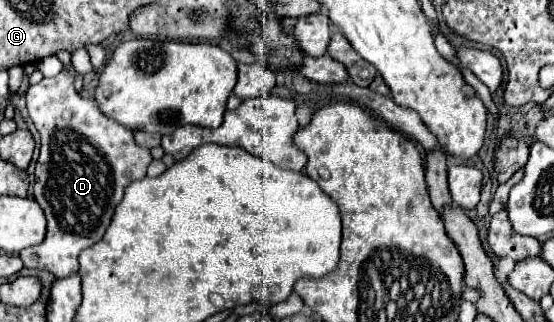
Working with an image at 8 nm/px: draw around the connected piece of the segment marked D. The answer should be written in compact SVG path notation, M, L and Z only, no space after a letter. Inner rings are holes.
M64 68L59 76L55 76L55 78L43 78L39 84L29 86L29 90L25 92L25 100L27 100L29 116L31 116L31 120L33 120L35 128L37 128L39 134L41 134L41 154L39 154L37 168L35 168L35 192L33 192L33 194L35 194L35 200L39 202L39 206L41 206L43 212L45 212L45 218L47 218L47 236L45 236L45 240L43 240L41 244L21 250L19 256L21 256L21 260L23 260L23 264L25 264L27 268L49 270L49 272L53 272L57 278L67 278L67 276L71 276L71 274L75 274L75 272L79 270L79 262L77 262L77 258L79 258L81 250L89 248L91 244L95 244L95 242L99 242L99 240L103 238L105 230L107 230L109 224L111 224L111 218L113 218L113 214L115 214L115 208L117 208L117 204L119 204L121 198L123 198L123 190L125 190L125 186L127 186L131 180L141 180L141 178L145 178L145 174L147 174L147 166L149 166L151 160L153 160L153 156L151 156L151 152L149 152L147 148L135 144L135 140L133 140L133 132L131 132L129 128L117 124L115 120L109 120L109 118L99 110L99 104L97 104L95 98L85 98L85 96L81 96L81 94L73 88L74 77L75 72L73 72L73 70Z

